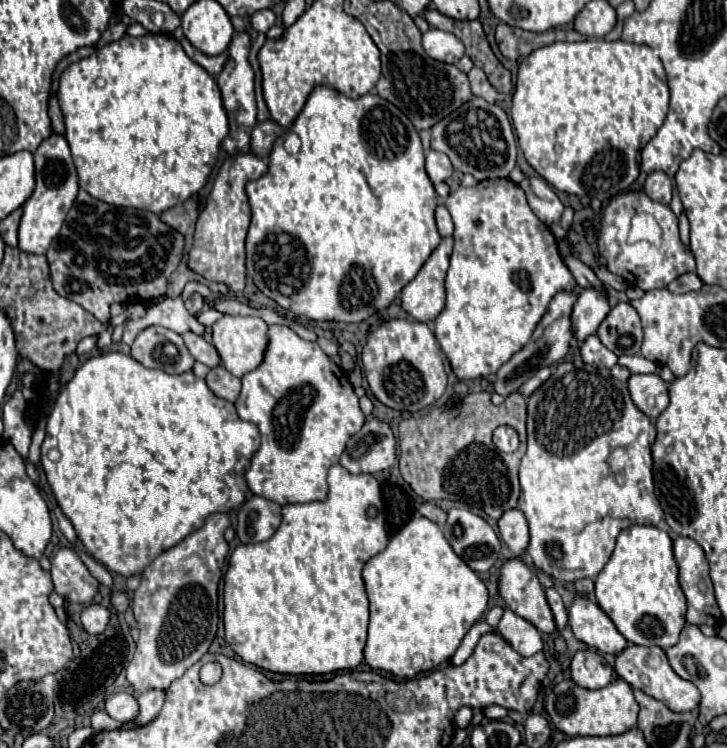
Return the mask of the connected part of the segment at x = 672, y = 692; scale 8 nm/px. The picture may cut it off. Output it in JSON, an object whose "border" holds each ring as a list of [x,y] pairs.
{"border":[[[629,644],[621,654],[617,654],[615,660],[615,672],[617,676],[621,676],[625,682],[629,682],[633,688],[643,690],[645,694],[653,696],[655,700],[661,700],[667,704],[669,710],[673,712],[691,712],[699,706],[701,702],[701,694],[697,690],[697,686],[689,680],[679,678],[673,668],[667,662],[665,652],[659,646],[637,646],[637,644]]]}

